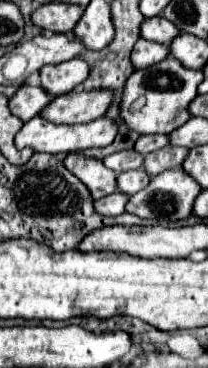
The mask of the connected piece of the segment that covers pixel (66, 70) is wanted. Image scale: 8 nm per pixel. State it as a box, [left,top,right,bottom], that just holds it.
[40,58,88,96]

